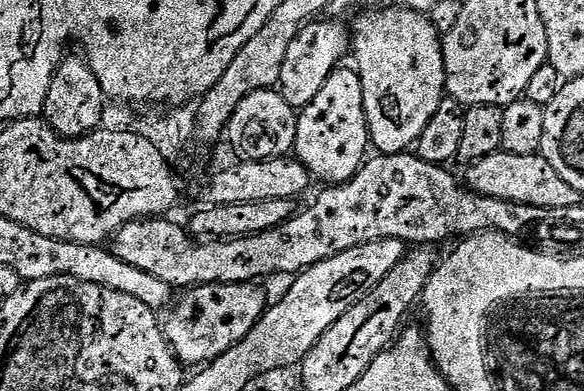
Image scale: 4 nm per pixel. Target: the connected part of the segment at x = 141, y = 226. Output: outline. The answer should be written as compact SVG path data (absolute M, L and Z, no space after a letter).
M143 217L121 227L113 244L114 255L138 269L150 272L171 287L195 289L206 284L250 283L252 279L276 273L297 275L304 268L300 245L286 237L284 223L272 230L231 239L208 239L198 243L184 238L177 227L158 217Z

